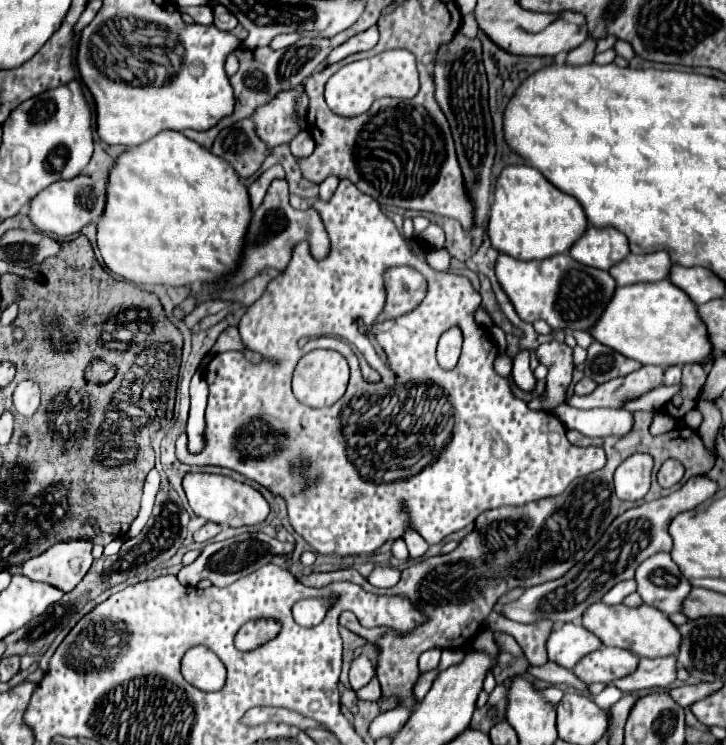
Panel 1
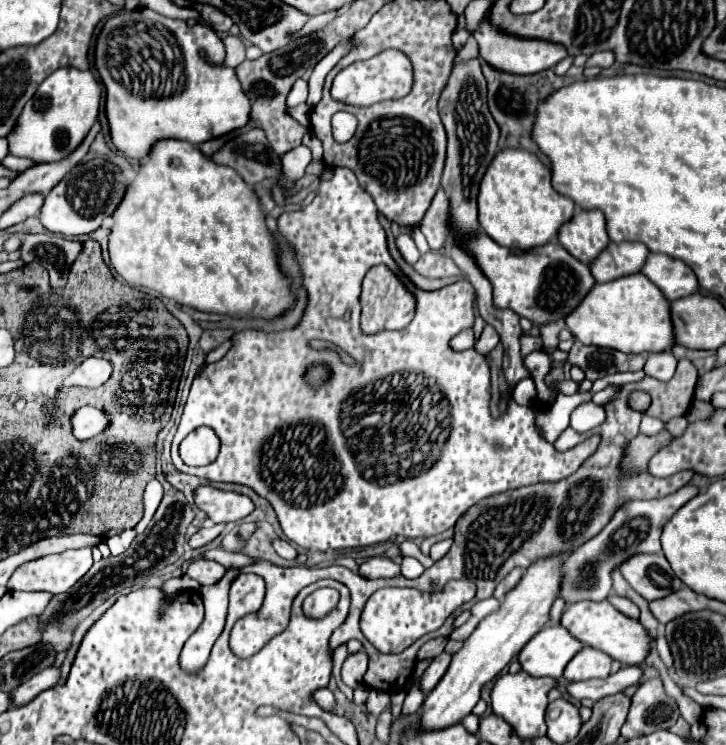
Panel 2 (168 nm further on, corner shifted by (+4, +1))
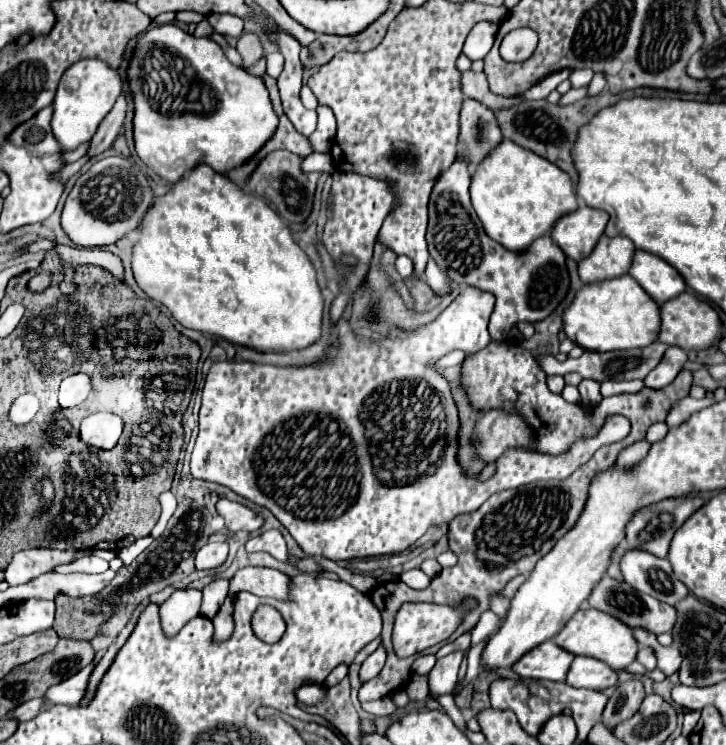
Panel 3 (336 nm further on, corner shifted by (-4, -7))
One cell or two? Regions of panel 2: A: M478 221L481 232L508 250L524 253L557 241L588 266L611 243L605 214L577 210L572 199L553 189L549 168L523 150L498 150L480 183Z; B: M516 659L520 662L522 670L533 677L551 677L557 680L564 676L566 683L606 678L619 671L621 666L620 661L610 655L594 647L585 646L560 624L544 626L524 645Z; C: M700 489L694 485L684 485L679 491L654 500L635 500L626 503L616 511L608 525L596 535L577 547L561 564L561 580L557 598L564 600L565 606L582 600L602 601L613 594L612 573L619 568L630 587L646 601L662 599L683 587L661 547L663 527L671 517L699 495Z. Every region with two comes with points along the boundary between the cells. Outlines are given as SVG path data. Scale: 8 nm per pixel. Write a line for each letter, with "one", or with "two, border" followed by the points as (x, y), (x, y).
A: two, border (577, 210), (559, 229), (556, 240)
B: two, border (585, 646), (565, 665), (562, 672), (563, 675)
C: two, border (661, 552), (633, 554), (619, 568)

